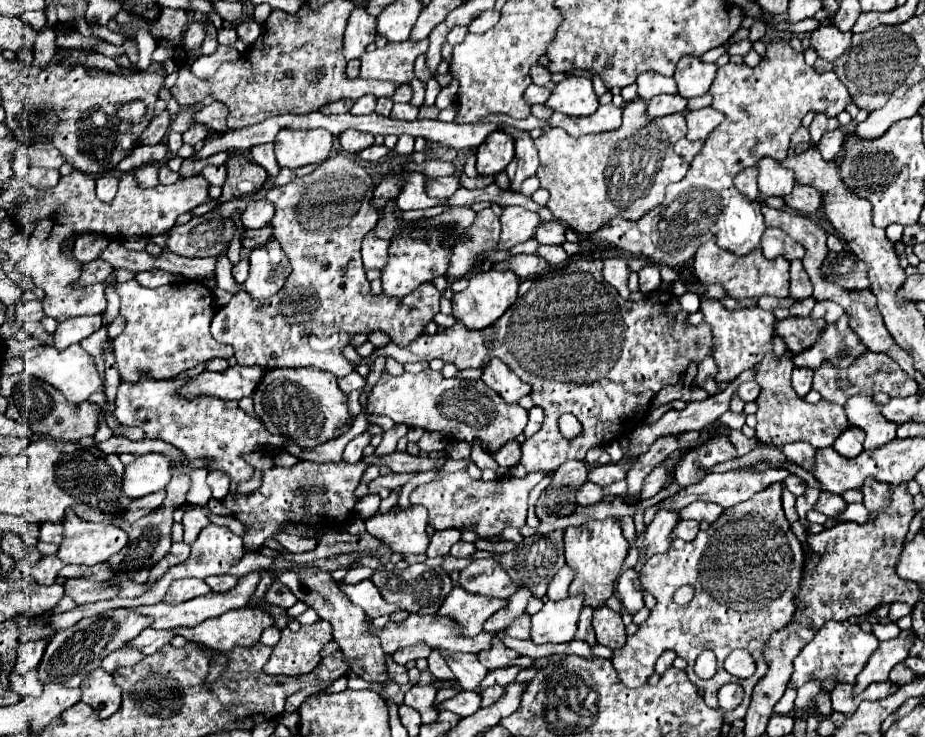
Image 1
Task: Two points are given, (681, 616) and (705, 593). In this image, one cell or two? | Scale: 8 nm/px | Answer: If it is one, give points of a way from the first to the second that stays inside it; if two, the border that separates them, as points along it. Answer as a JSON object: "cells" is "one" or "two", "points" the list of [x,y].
{"cells":"one","points":[[694,606]]}

